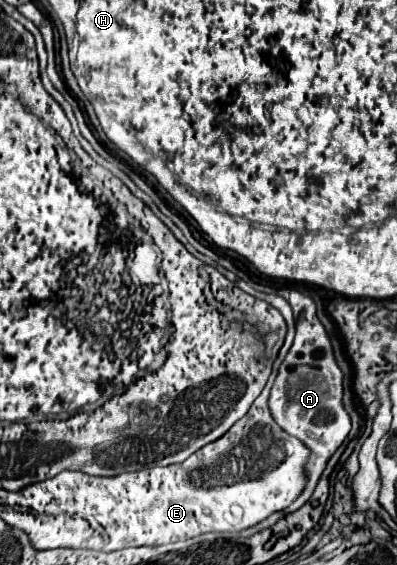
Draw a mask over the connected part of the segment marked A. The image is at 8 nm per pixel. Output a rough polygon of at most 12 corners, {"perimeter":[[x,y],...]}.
{"perimeter":[[290,290],[296,338],[270,390],[274,422],[310,450],[304,506],[350,432],[342,378],[314,300]]}

